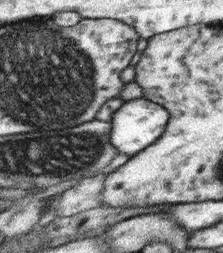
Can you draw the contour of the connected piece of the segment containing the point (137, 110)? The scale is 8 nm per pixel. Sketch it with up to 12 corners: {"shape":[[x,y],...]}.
{"shape":[[134,99],[116,112],[113,145],[133,158],[166,133],[170,111]]}

